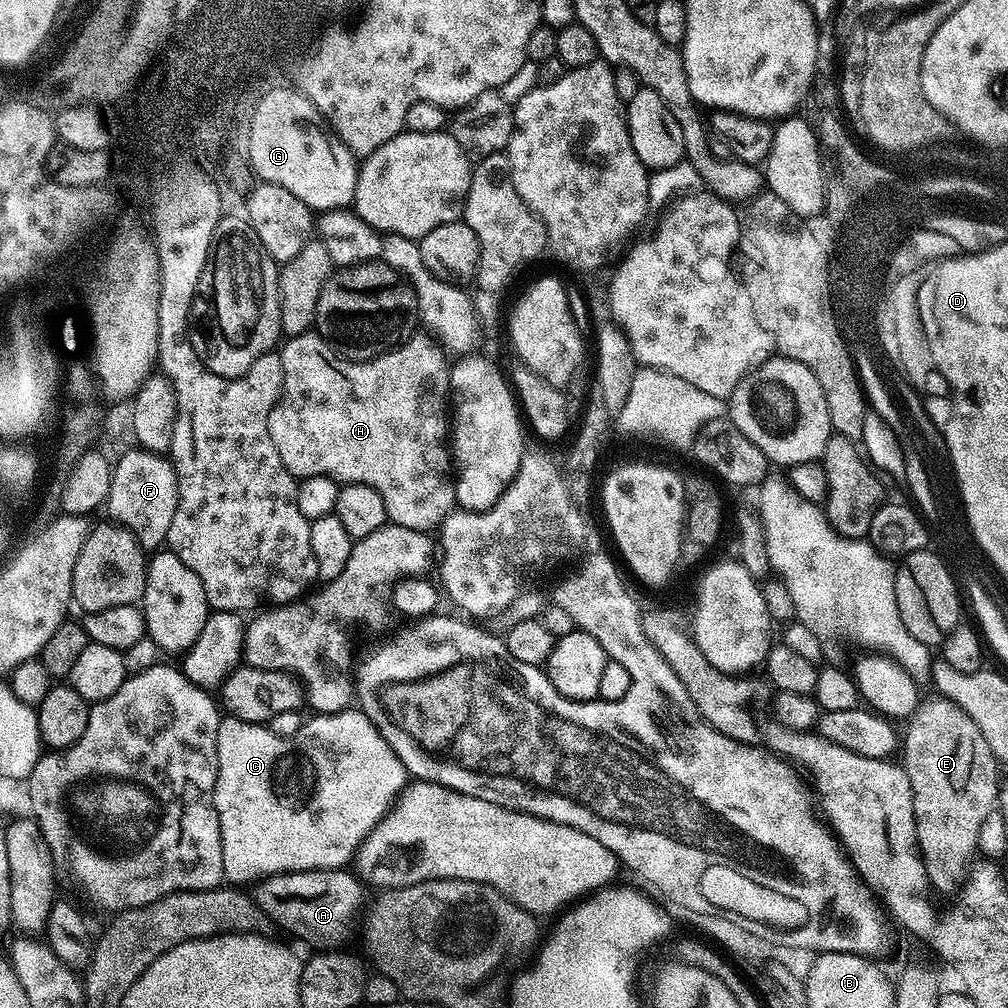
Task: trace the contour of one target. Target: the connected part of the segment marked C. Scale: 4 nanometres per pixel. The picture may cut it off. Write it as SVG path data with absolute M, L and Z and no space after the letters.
M345 710L342 712L329 712L316 714L305 719L298 734L293 736L275 736L263 724L251 724L230 715L225 715L218 726L218 778L214 786L214 806L220 823L222 834L222 866L224 867L224 880L232 886L255 885L266 876L275 876L278 872L309 872L319 868L339 868L353 863L354 857L359 852L362 842L389 809L396 803L400 794L409 783L408 771L402 766L398 754L390 750L386 738L366 718L366 714L359 710Z

